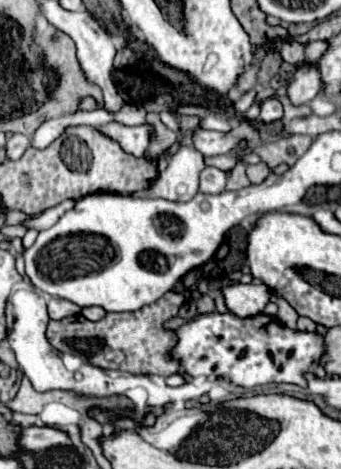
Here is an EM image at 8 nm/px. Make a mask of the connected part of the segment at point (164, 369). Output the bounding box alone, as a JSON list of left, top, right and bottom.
[46,291,186,375]

